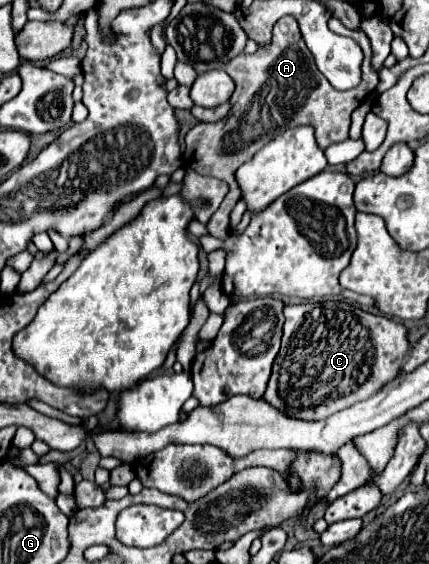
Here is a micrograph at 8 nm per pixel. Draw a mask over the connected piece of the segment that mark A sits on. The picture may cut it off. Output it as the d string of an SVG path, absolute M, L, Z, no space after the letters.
M283 16L275 22L273 38L267 46L259 48L255 54L241 54L225 66L225 72L233 78L237 86L231 96L231 112L219 122L203 122L187 132L183 152L185 164L189 164L197 174L215 176L229 184L225 200L207 222L207 230L211 236L219 240L225 240L229 236L229 214L241 198L241 190L235 182L235 170L241 164L249 162L257 154L257 150L277 138L281 132L295 126L313 126L317 146L321 150L349 138L351 114L375 90L379 76L371 68L371 46L363 30L351 30L343 26L343 22L335 16L331 16L329 28L339 30L339 34L351 34L351 38L363 48L363 80L357 88L339 92L329 86L325 76L317 70L313 54L301 40L297 20L293 16Z

